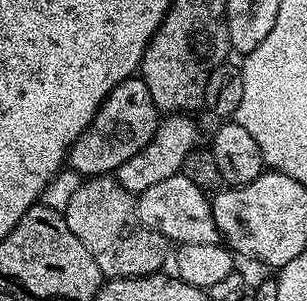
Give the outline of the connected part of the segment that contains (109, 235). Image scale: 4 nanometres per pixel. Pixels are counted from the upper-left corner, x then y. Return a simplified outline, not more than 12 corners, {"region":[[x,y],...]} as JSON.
{"region":[[86,177],[67,228],[106,279],[158,273],[171,249],[116,177]]}

